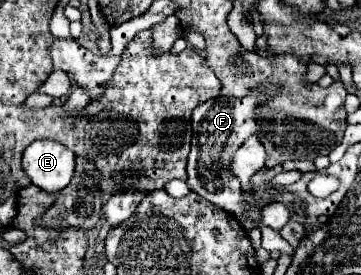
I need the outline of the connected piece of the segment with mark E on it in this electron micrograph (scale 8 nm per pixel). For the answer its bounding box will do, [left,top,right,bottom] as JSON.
[22,140,76,194]

